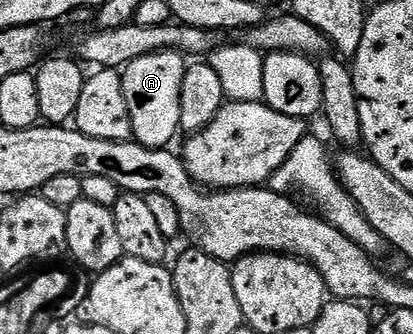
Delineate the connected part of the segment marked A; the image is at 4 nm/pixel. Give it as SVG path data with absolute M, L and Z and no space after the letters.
M174 50L147 54L123 67L126 105L130 108L132 138L151 150L171 147L172 137L180 130L180 93L186 65L185 55Z

